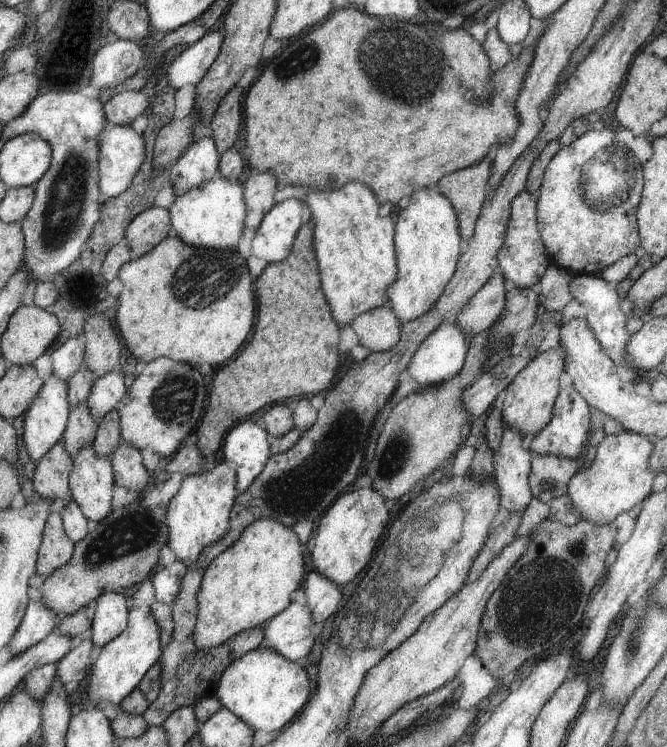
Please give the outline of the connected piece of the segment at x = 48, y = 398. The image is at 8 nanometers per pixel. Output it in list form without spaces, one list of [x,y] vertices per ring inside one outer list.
[[[53,374],[45,384],[45,388],[37,394],[36,400],[29,406],[24,418],[24,433],[22,442],[30,454],[30,458],[36,464],[46,453],[62,440],[65,430],[69,424],[69,414],[72,412],[68,399],[68,384],[62,379],[56,378]]]

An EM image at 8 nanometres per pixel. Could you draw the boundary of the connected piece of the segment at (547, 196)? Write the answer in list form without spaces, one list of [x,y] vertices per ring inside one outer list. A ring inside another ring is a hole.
[[[612,124],[608,128],[600,131],[585,132],[580,138],[574,140],[570,144],[562,146],[562,148],[554,155],[546,167],[543,181],[537,198],[537,221],[540,223],[541,237],[544,239],[545,249],[548,251],[549,258],[552,263],[562,268],[572,271],[576,275],[597,275],[606,269],[610,264],[614,264],[620,258],[628,256],[628,254],[640,253],[640,224],[637,222],[637,208],[641,204],[641,192],[644,189],[643,165],[635,157],[635,154],[628,146],[628,136],[624,136],[622,132],[618,132],[616,128],[618,124]]]

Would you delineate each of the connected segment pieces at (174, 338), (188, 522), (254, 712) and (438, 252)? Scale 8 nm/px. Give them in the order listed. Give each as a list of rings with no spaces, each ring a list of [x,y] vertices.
[[[150,207],[126,226],[128,248],[135,258],[119,268],[123,290],[113,301],[116,306],[113,319],[125,339],[127,350],[137,359],[149,363],[158,357],[166,357],[197,367],[210,364],[217,369],[236,356],[238,348],[252,332],[256,316],[252,280],[248,276],[244,258],[240,258],[236,252],[193,247],[178,237],[166,238],[170,232],[171,216],[163,207]]]
[[[228,461],[217,464],[212,470],[185,476],[176,494],[170,499],[166,512],[169,527],[167,545],[176,553],[177,559],[186,564],[195,563],[206,547],[220,541],[229,532],[231,512],[237,500],[236,478]]]
[[[258,647],[233,659],[218,681],[215,694],[228,710],[243,718],[253,729],[283,730],[310,700],[310,678],[306,669],[284,658],[270,647]]]
[[[438,188],[418,189],[410,196],[408,206],[398,212],[397,222],[397,257],[398,278],[389,286],[389,306],[397,313],[402,324],[422,317],[441,298],[444,288],[457,272],[457,262],[461,258],[464,240],[461,237],[460,223],[456,207]]]

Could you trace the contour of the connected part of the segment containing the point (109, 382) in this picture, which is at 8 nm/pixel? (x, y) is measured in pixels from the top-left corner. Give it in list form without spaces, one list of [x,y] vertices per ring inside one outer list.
[[[120,370],[109,372],[95,379],[85,404],[98,424],[101,418],[120,404],[122,397],[128,392],[128,382],[129,379]]]

